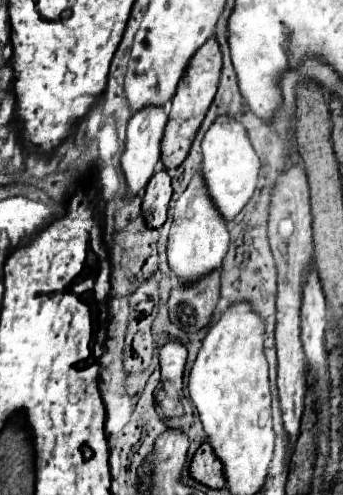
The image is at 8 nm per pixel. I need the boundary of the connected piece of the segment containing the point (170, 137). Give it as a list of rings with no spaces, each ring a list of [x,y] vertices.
[[[208,39],[206,45],[202,49],[196,51],[196,55],[192,57],[188,69],[186,69],[186,77],[184,81],[180,81],[178,91],[172,99],[172,111],[170,111],[170,119],[166,123],[164,129],[164,137],[162,137],[162,163],[164,169],[174,169],[176,165],[180,165],[186,159],[186,153],[190,151],[190,145],[208,113],[208,107],[216,95],[218,89],[218,79],[220,79],[220,69],[222,69],[222,53],[220,47],[216,43],[216,39]]]

